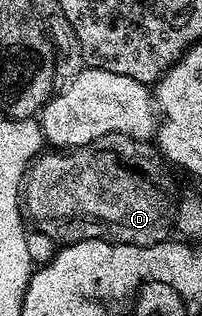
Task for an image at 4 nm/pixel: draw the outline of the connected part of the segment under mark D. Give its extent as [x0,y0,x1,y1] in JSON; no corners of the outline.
[23,132,179,248]

